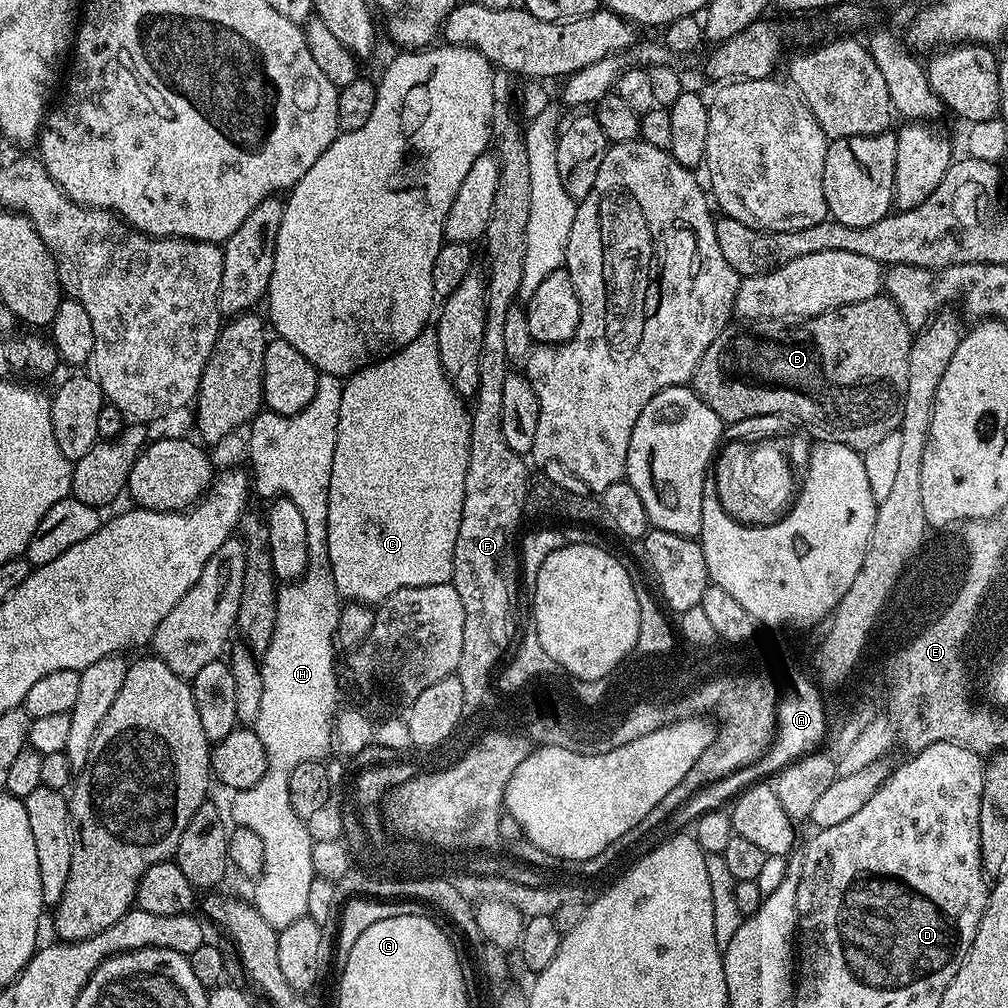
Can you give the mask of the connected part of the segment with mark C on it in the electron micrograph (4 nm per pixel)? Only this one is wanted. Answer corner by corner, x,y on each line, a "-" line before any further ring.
426,330
405,348
361,367
343,381
342,410
338,410
338,442
334,446
334,466
330,466
330,494
328,495
328,564
334,574
334,586
341,598
369,606
379,605
390,594
414,586
446,584
452,578
454,542
458,542
458,526
462,522
462,502
466,490
466,466
470,450
472,417
465,397
459,396
442,370
435,331

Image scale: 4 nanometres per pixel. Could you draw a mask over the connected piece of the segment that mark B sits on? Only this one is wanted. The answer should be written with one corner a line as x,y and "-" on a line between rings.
887,294
847,304
834,309
833,312
823,312
821,316
809,316
807,320
799,322
754,320
740,327
744,328
729,326
724,329
722,334
718,334
718,338
714,338
714,342
710,342
706,354
702,354
690,381
692,391
698,394
698,398
702,398
702,402
706,402
706,406
710,406
710,410
714,410
714,414
718,414
718,418
725,425
742,422
742,418
758,418
766,414
778,414
788,417
789,421
796,423
797,420
798,423
804,424
803,431
813,441
841,444
847,448
855,448
861,454
867,452
870,446
878,446
878,442
882,442
882,438
886,438
886,434
899,429
902,406
906,402
906,378
910,367
910,350
914,332
908,327
906,318
902,318
902,310
898,310
896,303

